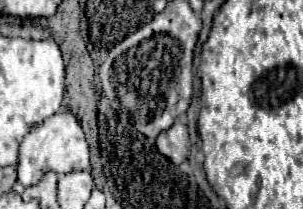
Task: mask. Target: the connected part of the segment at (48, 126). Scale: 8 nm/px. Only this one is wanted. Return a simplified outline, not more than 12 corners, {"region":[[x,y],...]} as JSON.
{"region":[[61,110],[21,142],[17,180],[89,170],[79,120]]}

